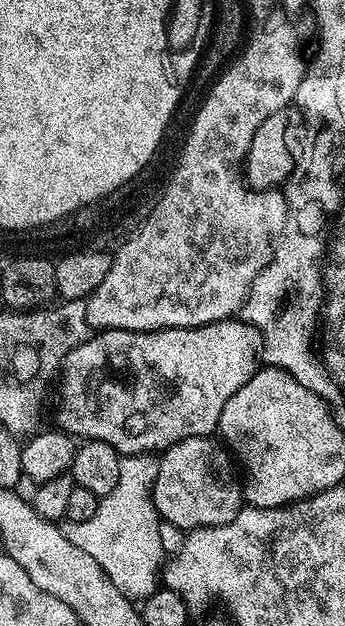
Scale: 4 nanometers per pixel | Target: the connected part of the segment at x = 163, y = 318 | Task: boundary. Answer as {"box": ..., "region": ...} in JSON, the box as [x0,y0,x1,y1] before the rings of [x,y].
{"box":[84,29,307,331],"region":[[[294,29],[288,36],[277,34],[265,34],[253,47],[249,47],[248,53],[242,60],[233,67],[233,70],[222,79],[221,85],[213,92],[213,97],[209,99],[209,105],[202,110],[201,118],[198,119],[197,127],[193,131],[188,149],[185,150],[184,159],[179,160],[177,167],[174,169],[171,186],[163,190],[159,200],[159,209],[153,214],[152,221],[149,221],[145,230],[142,231],[141,238],[132,242],[125,250],[121,251],[121,257],[112,258],[113,263],[107,272],[107,277],[103,279],[103,284],[95,288],[95,292],[84,299],[85,318],[94,327],[94,331],[102,330],[178,330],[179,328],[193,329],[195,326],[206,326],[212,322],[223,322],[232,319],[234,316],[242,313],[243,307],[249,301],[249,291],[253,288],[253,281],[263,272],[263,268],[273,258],[275,243],[280,238],[281,233],[285,231],[285,224],[289,217],[289,203],[286,202],[284,193],[280,189],[257,190],[249,184],[243,167],[249,157],[251,140],[255,140],[255,132],[275,112],[286,109],[296,99],[299,92],[299,84],[305,78],[307,69],[307,58],[301,55],[301,42],[299,34]]]}

